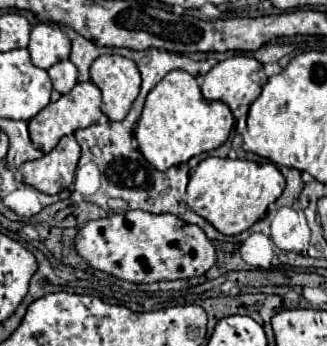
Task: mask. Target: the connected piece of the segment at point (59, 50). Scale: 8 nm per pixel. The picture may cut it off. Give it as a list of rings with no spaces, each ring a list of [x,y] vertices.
[[[40,23],[30,33],[28,51],[36,67],[50,69],[54,63],[68,59],[70,39],[56,25]]]

